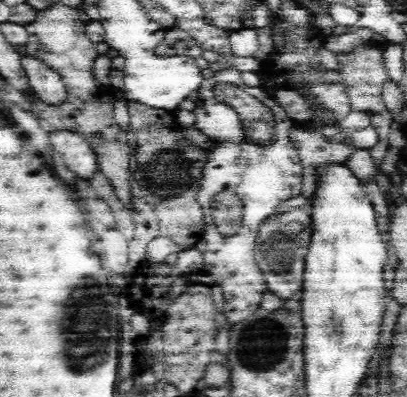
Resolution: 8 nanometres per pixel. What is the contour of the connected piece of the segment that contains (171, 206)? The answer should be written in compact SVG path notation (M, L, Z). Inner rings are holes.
M128 101L128 113L130 127L138 141L138 169L134 173L134 179L144 193L146 205L156 211L160 223L160 237L170 237L186 253L204 239L204 211L200 209L196 195L200 189L202 167L206 167L210 151L192 147L184 139L184 127L178 125L176 111L146 107L142 103Z

